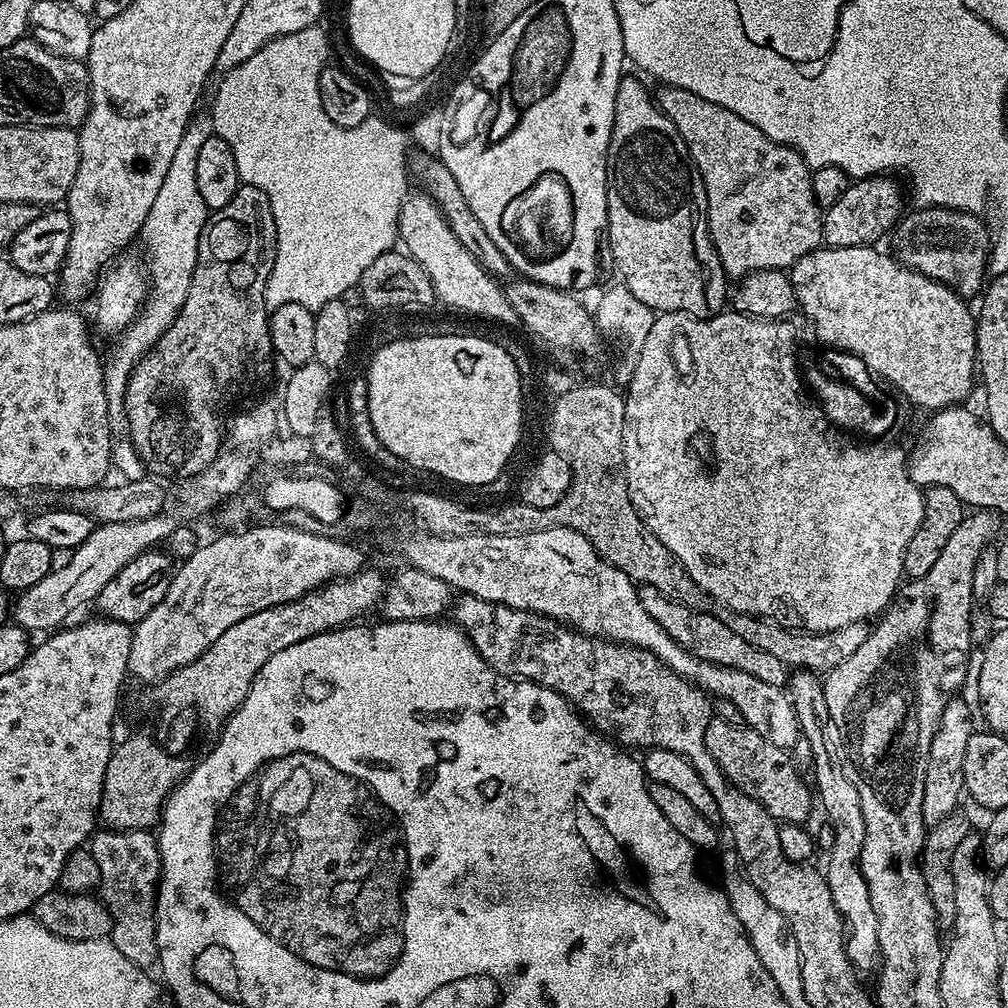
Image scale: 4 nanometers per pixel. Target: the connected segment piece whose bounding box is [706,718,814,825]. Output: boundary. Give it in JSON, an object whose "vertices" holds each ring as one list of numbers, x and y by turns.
{"vertices":[[713,718,706,726,706,750,710,750,710,758,714,758,728,783,756,800,776,821,798,825,805,823,804,819,812,812,812,804,814,808,814,796,809,785,807,788,800,781,788,757,791,755,785,749,776,748,766,738,762,738,762,734,743,722,731,724]]}

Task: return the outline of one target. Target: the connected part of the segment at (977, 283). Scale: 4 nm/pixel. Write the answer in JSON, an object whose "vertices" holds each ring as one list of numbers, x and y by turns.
{"vertices":[[922,208,910,212,897,223,894,229,896,259,907,268,913,268,915,272,926,274,939,284,946,284,948,287,956,289,965,298,971,298,976,291,977,295,985,287,984,268,986,272,990,264,990,236,985,225,972,213,958,212,954,208]]}

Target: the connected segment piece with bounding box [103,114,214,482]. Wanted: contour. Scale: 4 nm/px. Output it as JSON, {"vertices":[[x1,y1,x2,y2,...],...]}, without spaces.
{"vertices":[[195,115,183,131,178,142,178,150,174,150,174,158,170,162,170,170,166,170,166,178,162,178,162,187,154,198,154,206,150,206,150,214,146,214,146,222,140,228,139,243,144,243,146,261,146,279,148,294,139,316,127,324,115,337,116,349,103,361,104,389,106,390,106,406,108,407,108,425,112,431,112,468,121,481,131,482,143,480,146,469,138,450,130,438,130,422,126,418,126,386,134,366,152,349,158,338,166,334,166,330,180,317,182,306,186,302,186,294,190,294,190,282,194,278,194,266,198,262,198,242,208,221,210,209,202,202,202,194,198,191,198,170,192,154,202,150,202,145,214,133,209,115]]}

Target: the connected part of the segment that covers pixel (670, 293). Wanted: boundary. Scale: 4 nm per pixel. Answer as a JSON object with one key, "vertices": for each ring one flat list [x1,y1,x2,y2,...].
{"vertices":[[625,75,618,86,618,94,614,98,614,114,616,121,610,134,610,146,608,147,608,226,606,229,606,248,612,251,612,260,620,271,623,287,638,298,646,306,650,306,653,312,684,312,687,316,718,316,725,311,726,301,730,296,730,280,724,274,724,267,718,258,718,254,712,245,712,235,708,229,708,203,706,202,706,186,702,182,702,174,696,169,696,164,688,152,686,142,682,142,682,134,670,122,665,112,660,111,660,105,656,103,653,93,648,93,648,88,640,80]]}

